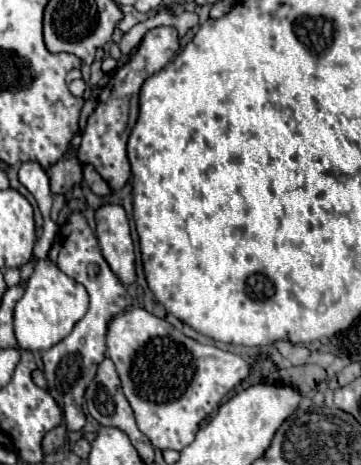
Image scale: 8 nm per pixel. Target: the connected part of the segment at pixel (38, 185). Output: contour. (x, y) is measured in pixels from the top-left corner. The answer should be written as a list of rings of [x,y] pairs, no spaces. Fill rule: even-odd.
[[[27,161],[19,169],[19,181],[33,193],[43,217],[49,217],[53,197],[51,197],[51,185],[49,185],[47,171],[37,161]]]

